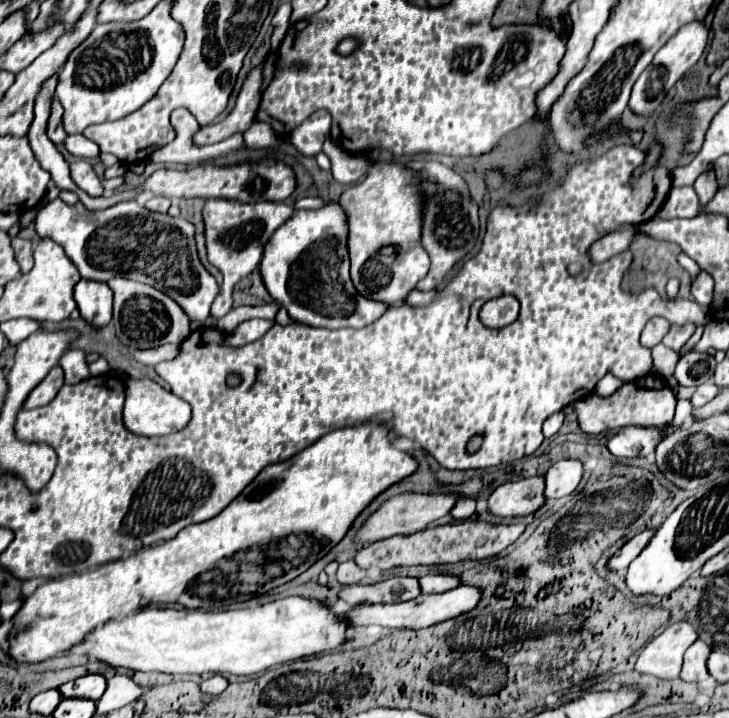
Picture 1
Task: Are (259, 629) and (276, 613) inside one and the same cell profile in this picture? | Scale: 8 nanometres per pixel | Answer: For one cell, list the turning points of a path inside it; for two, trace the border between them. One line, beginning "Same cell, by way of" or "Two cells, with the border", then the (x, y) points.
Same cell, by way of (266, 620)

